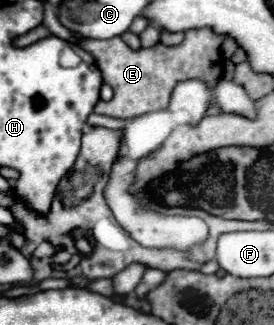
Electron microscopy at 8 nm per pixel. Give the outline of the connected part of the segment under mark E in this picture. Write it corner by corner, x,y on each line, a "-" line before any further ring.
208,27
202,29
190,29
186,31
186,39
176,47
166,47
162,43
150,47
132,51
120,37
96,41
96,39
82,39
82,47
88,49
104,77
104,83
108,83
114,89
112,101
100,101
96,105
96,113
110,115
110,117
136,117
150,111
166,109
170,101
170,93
178,81
186,79
204,79
208,83
216,83
218,73
218,57
220,57
220,45
226,39
226,35
218,35

